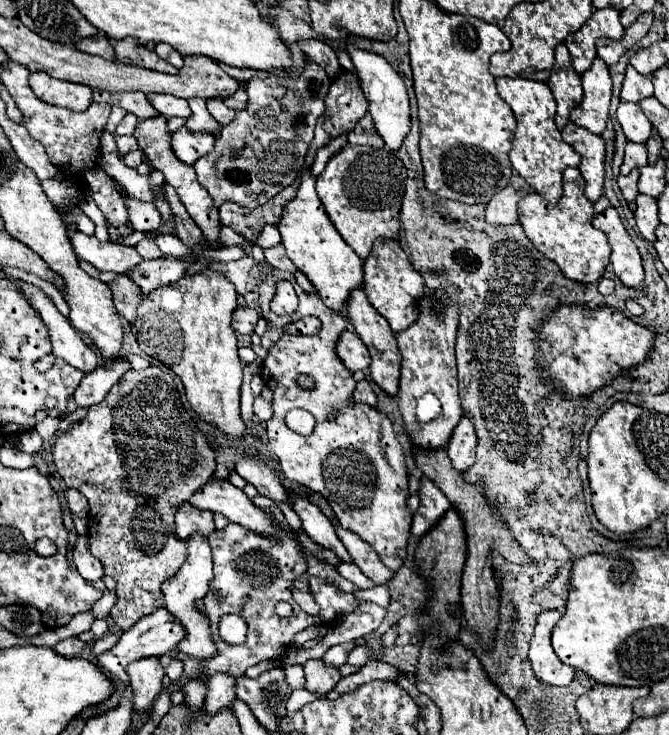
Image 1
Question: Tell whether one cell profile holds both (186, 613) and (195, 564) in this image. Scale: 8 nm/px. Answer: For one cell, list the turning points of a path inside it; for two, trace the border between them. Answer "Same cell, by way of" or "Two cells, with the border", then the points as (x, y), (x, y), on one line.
Same cell, by way of (183, 600)

